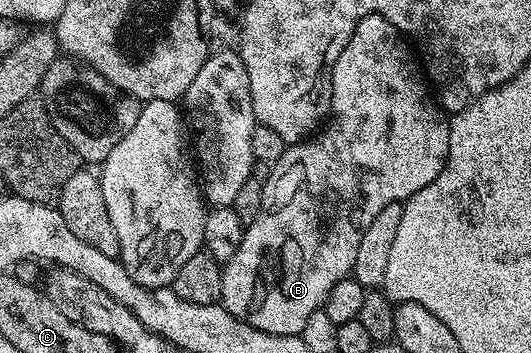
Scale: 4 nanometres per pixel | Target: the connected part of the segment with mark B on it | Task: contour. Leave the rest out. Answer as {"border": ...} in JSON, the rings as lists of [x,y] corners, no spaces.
{"border":[[[366,16],[361,18],[361,22],[357,22],[357,30],[353,30],[353,38],[347,43],[345,50],[341,50],[341,58],[337,58],[337,62],[333,66],[331,110],[325,127],[316,131],[310,138],[287,146],[279,160],[270,165],[271,173],[263,182],[261,211],[246,225],[241,246],[237,246],[237,254],[233,254],[233,258],[222,265],[223,295],[221,304],[227,308],[229,314],[243,320],[249,326],[255,327],[257,330],[267,331],[269,334],[300,335],[305,322],[309,322],[309,314],[318,312],[324,307],[326,296],[333,289],[333,286],[352,275],[358,244],[361,242],[365,230],[369,229],[369,224],[373,222],[373,218],[376,218],[377,214],[380,214],[381,210],[384,210],[389,203],[406,202],[413,194],[417,194],[417,190],[425,190],[425,186],[429,186],[429,182],[433,182],[433,178],[437,178],[437,174],[441,174],[441,170],[449,158],[449,130],[451,125],[448,117],[437,107],[436,101],[434,99],[427,100],[428,85],[422,79],[419,81],[415,77],[417,60],[414,55],[411,57],[407,53],[406,43],[408,44],[408,41],[403,33],[394,28],[384,16]]]}

